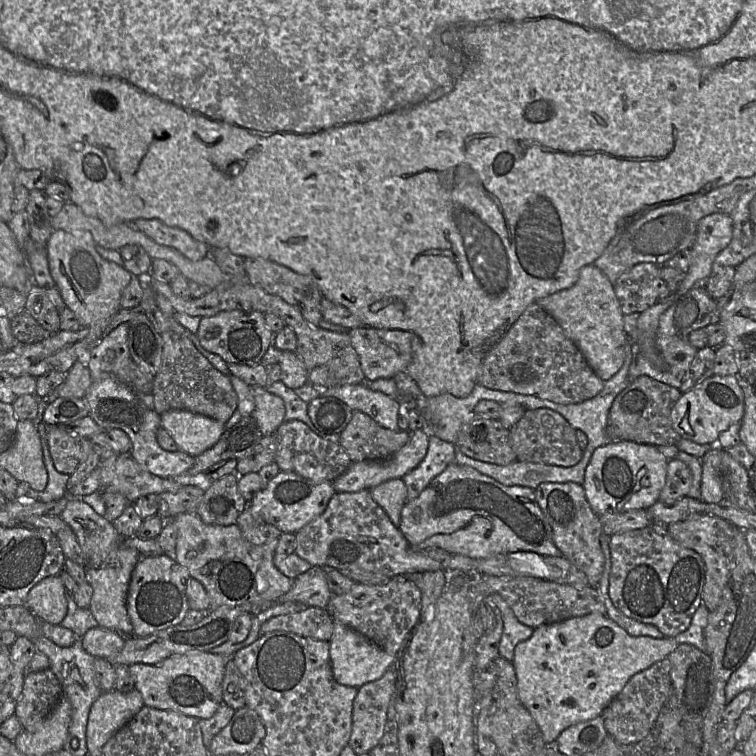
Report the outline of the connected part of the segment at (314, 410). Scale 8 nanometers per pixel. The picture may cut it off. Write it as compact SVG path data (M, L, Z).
M319 396L307 404L314 427L324 434L340 434L351 420L353 411L332 396Z

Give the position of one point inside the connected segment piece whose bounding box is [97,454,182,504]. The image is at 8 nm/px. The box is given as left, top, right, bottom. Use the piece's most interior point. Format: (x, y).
(122, 474)

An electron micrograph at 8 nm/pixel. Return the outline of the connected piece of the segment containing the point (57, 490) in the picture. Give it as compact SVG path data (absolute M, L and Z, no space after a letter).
M37 415L37 417L33 420L33 423L41 439L42 458L48 474L48 481L45 489L42 492L38 493L38 501L49 503L59 500L67 494L66 484L69 480L70 475L61 474L54 469L45 436L48 425L44 422L41 422L41 417L42 416Z

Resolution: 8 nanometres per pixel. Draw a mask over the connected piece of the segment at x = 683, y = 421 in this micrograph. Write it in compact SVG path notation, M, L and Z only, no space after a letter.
M712 375L691 390L682 393L671 411L673 428L683 438L698 444L712 444L730 425L740 423L744 415L744 395L737 375Z

